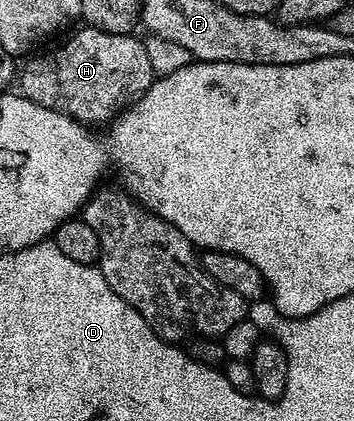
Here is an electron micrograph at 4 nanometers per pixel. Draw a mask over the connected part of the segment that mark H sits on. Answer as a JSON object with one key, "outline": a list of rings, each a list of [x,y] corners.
{"outline":[[[82,25],[77,28],[78,32],[75,33],[74,36],[71,37],[70,40],[67,41],[66,44],[63,45],[59,51],[54,51],[51,55],[38,55],[35,59],[27,58],[25,62],[26,64],[21,64],[20,74],[17,76],[16,83],[19,87],[21,94],[25,95],[26,98],[31,99],[32,101],[36,101],[36,105],[44,105],[48,109],[52,109],[53,111],[59,111],[60,113],[64,113],[68,117],[72,117],[76,120],[77,123],[85,123],[87,125],[98,125],[94,123],[102,123],[101,125],[106,125],[111,122],[119,113],[126,110],[127,107],[130,106],[134,100],[138,99],[151,87],[156,78],[154,74],[154,70],[152,69],[152,64],[148,58],[148,49],[146,48],[145,42],[140,38],[137,39],[137,34],[125,34],[121,35],[120,33],[108,33],[102,32],[98,28],[89,27],[87,25]]]}

